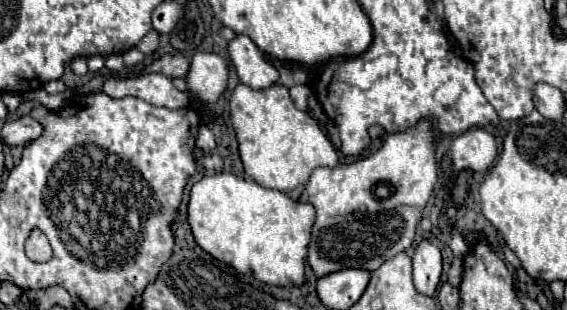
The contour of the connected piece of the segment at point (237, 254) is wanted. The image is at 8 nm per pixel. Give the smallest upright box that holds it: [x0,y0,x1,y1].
[188,173,314,285]

